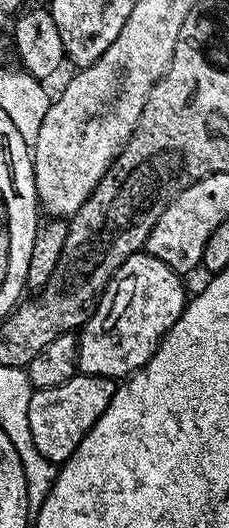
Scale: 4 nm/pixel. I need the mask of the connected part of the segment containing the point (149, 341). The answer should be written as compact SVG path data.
M146 250L125 258L107 283L91 317L78 329L78 371L84 376L126 378L144 368L187 305L189 291L183 280L180 273L165 266L161 258L153 258Z

